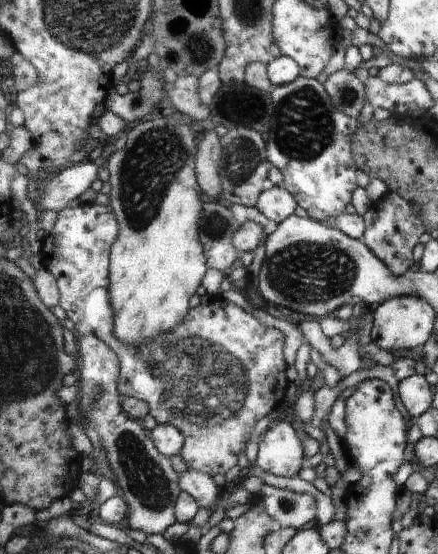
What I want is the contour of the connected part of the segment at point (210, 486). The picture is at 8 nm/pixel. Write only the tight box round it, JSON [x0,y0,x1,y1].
[180,468,220,512]

